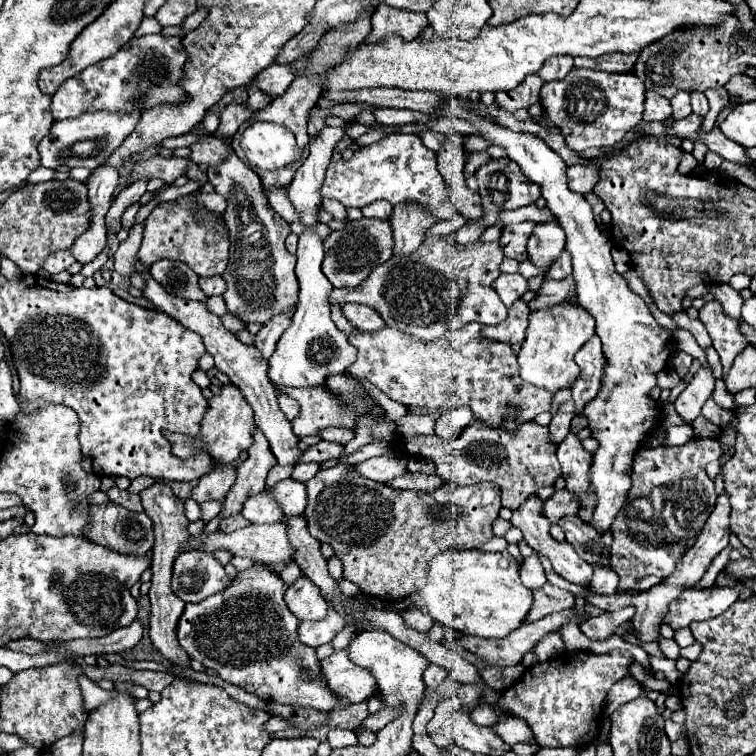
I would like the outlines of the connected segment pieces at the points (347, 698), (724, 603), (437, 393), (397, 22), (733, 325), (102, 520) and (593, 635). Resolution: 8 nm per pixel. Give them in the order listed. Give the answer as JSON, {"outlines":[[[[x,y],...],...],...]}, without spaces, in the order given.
{"outlines":[[[[347,650],[333,652],[329,658],[321,660],[319,666],[323,672],[323,680],[327,680],[327,688],[331,688],[331,692],[337,692],[343,704],[363,702],[377,692],[377,682],[371,672],[357,668],[349,660]]],[[[741,582],[733,588],[713,586],[709,590],[683,590],[679,598],[669,604],[667,616],[663,616],[663,624],[671,626],[673,630],[679,630],[689,626],[691,622],[715,618],[737,600],[737,594],[741,590]]],[[[473,322],[431,342],[415,340],[413,336],[401,334],[401,330],[389,326],[381,332],[353,330],[347,340],[357,348],[357,358],[347,372],[353,378],[371,382],[391,400],[407,408],[419,408],[419,414],[469,406],[475,422],[479,420],[491,428],[513,432],[519,424],[535,420],[541,412],[549,412],[553,394],[523,382],[519,378],[517,356],[511,350],[511,344],[487,340],[481,334],[483,328],[483,324]]],[[[381,4],[373,14],[373,30],[367,36],[367,42],[379,42],[385,36],[401,36],[403,40],[413,40],[427,26],[427,16],[419,12],[397,10]]],[[[717,300],[705,302],[705,306],[699,310],[699,320],[705,324],[713,340],[713,348],[721,358],[723,372],[727,372],[735,356],[747,346],[747,338],[739,332],[737,322],[725,314],[723,306]]],[[[119,504],[91,506],[91,524],[87,526],[87,536],[113,552],[129,556],[145,556],[153,548],[153,522],[145,512],[131,512]]],[[[605,612],[597,618],[591,618],[591,620],[585,620],[581,624],[581,632],[591,638],[591,640],[605,640],[607,636],[613,634],[613,622],[611,622],[611,614]]]]}

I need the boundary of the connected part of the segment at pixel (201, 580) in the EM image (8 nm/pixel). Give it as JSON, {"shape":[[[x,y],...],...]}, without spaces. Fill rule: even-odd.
{"shape":[[[189,550],[175,560],[171,588],[183,602],[201,602],[215,592],[223,592],[233,580],[235,576],[227,576],[213,554]]]}

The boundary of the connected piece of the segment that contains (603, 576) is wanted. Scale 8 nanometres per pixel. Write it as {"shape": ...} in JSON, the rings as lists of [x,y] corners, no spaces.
{"shape":[[[593,567],[593,575],[589,580],[589,587],[587,590],[595,592],[595,594],[614,594],[617,591],[619,577],[611,568]]]}

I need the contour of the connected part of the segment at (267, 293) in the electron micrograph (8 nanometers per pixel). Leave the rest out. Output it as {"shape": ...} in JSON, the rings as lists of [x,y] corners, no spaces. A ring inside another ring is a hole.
{"shape":[[[229,154],[227,160],[211,166],[207,176],[215,192],[227,200],[227,210],[223,214],[231,240],[229,264],[227,272],[223,272],[227,282],[227,292],[223,294],[227,310],[245,324],[259,322],[261,326],[271,316],[295,310],[299,302],[299,286],[293,272],[295,256],[285,248],[285,238],[291,230],[263,196],[261,178],[249,166],[245,166],[237,154]]]}

